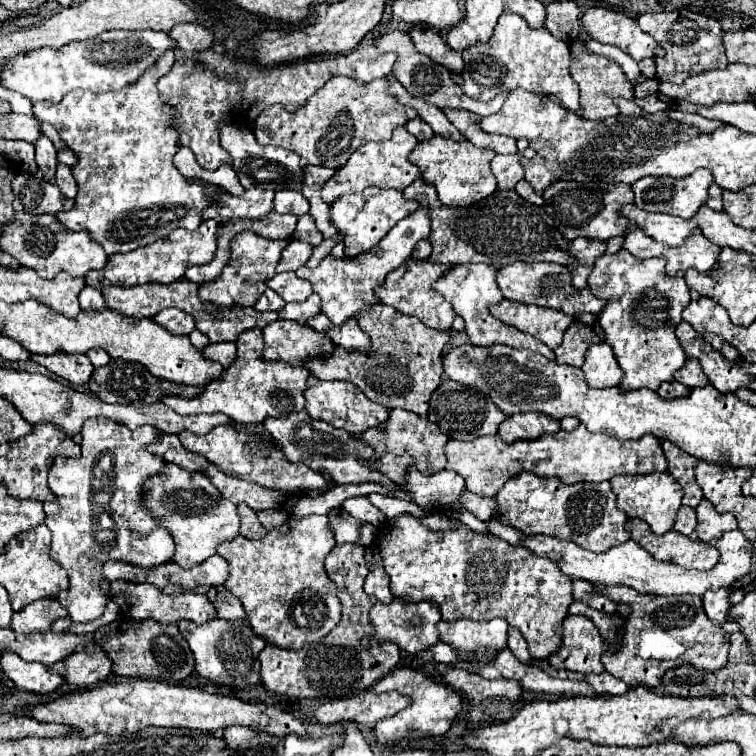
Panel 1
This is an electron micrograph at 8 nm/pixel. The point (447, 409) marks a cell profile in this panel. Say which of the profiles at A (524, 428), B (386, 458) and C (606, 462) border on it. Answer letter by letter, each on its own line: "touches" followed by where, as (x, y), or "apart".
A: touches (500, 425)
B: touches (438, 426)
C: touches (473, 438)

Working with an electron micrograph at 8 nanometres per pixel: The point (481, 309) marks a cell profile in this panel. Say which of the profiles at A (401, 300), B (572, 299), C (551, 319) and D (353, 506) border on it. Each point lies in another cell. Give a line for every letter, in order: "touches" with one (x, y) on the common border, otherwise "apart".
A: touches (442, 294)
B: touches (498, 285)
C: touches (518, 328)
D: apart

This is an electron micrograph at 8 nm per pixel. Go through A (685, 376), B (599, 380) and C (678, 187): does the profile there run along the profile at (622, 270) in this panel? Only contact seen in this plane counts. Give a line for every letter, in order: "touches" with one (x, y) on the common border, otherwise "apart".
A: touches (680, 369)
B: touches (616, 360)
C: apart

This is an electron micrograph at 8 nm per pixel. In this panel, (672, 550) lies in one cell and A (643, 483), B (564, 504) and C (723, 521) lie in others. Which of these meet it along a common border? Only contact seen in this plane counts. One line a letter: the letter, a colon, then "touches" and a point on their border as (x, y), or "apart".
A: touches (650, 527)
B: touches (626, 528)
C: touches (705, 541)

